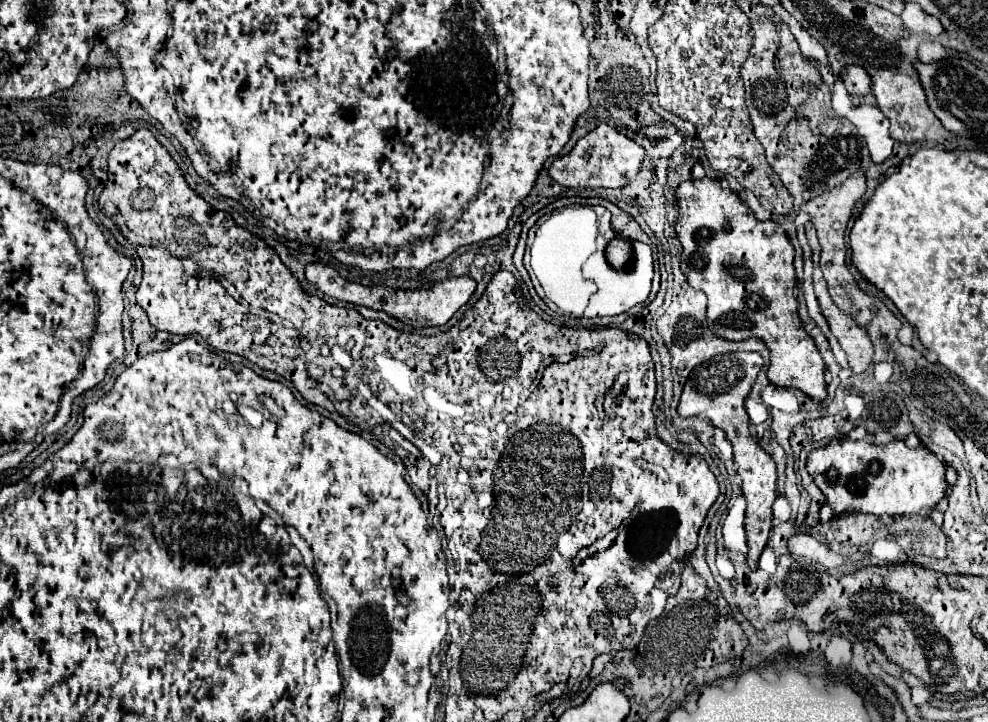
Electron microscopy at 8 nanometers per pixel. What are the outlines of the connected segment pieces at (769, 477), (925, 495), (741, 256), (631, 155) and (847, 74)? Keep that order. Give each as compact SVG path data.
M732 352L732 354L710 358L698 364L690 372L684 384L680 402L678 402L678 414L682 418L698 416L726 434L726 440L734 448L734 462L738 466L738 476L742 478L742 494L756 492L756 496L744 496L748 504L744 526L746 526L746 536L748 536L750 570L756 570L758 558L768 542L768 532L770 532L770 522L772 522L772 504L778 496L774 460L758 446L756 438L752 438L748 414L744 410L744 400L750 394L760 368L762 368L762 356L756 352Z
M838 440L834 444L828 444L824 448L812 450L808 454L808 472L814 478L816 486L822 490L826 496L828 506L836 514L844 512L864 512L864 514L874 514L874 516L904 516L904 514L920 514L922 510L932 510L948 490L948 482L944 478L944 462L936 458L928 448L908 448L902 440L892 440L888 444L872 444L870 440Z
M712 178L682 182L676 190L676 202L680 216L674 228L682 242L680 268L688 284L696 290L702 290L708 296L706 316L712 324L714 334L736 342L760 338L770 350L770 384L780 388L802 390L814 402L822 402L826 398L826 366L820 352L814 346L814 340L806 334L798 318L798 302L794 298L796 272L792 266L794 246L790 244L784 228L780 228L776 222L760 222L750 212L750 208L744 206L740 196L736 196L732 190L724 190L720 182Z
M600 124L580 138L570 154L554 160L548 172L558 184L568 188L624 188L638 176L644 158L646 150L638 142L612 130L608 124Z
M848 66L848 70L844 70L844 74L840 74L840 76L842 76L842 82L850 96L862 98L872 92L872 80L862 66Z

